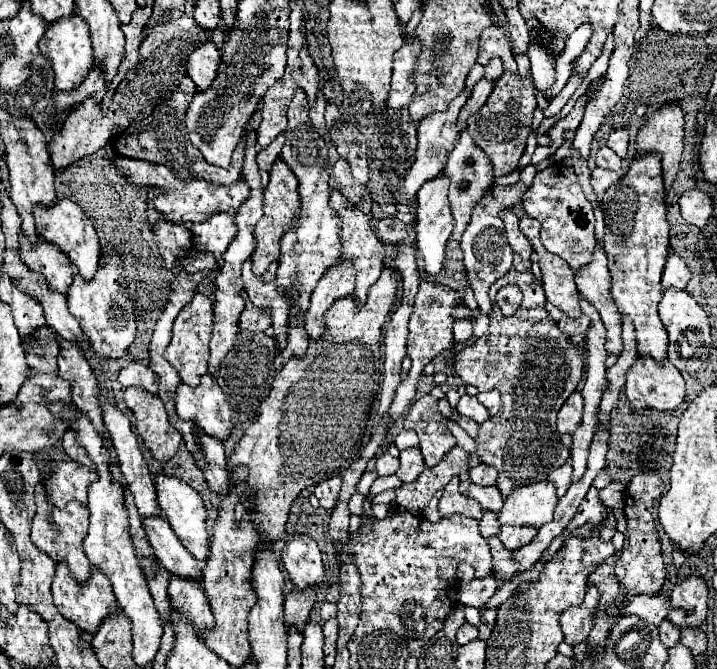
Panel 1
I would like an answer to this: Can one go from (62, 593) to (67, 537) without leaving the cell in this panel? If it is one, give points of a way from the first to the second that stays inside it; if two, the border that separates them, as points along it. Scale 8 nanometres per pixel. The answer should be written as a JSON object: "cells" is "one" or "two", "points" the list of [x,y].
{"cells":"two","points":[[56,564],[67,564],[72,578],[80,584],[87,583],[93,569]]}

